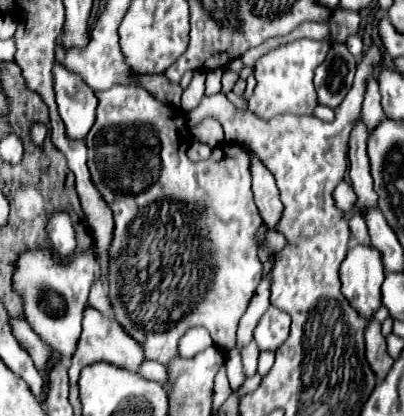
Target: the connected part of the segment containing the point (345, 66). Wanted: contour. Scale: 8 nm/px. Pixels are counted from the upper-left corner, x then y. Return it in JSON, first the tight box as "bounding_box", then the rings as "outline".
{"bounding_box":[314,45,356,109],"outline":[[[332,45],[324,63],[314,71],[314,87],[318,93],[318,103],[330,109],[338,107],[352,87],[356,73],[356,61],[346,49],[346,45]]]}

